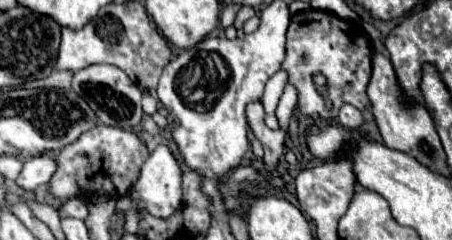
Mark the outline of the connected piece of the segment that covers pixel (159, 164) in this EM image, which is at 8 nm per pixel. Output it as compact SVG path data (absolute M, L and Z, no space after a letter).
M158 145L156 151L144 161L140 177L132 185L130 195L150 215L160 217L160 219L168 219L170 215L174 215L182 207L182 189L180 189L180 183L182 183L182 171L180 171L178 161L174 159L174 155L170 153L170 149L166 145Z

